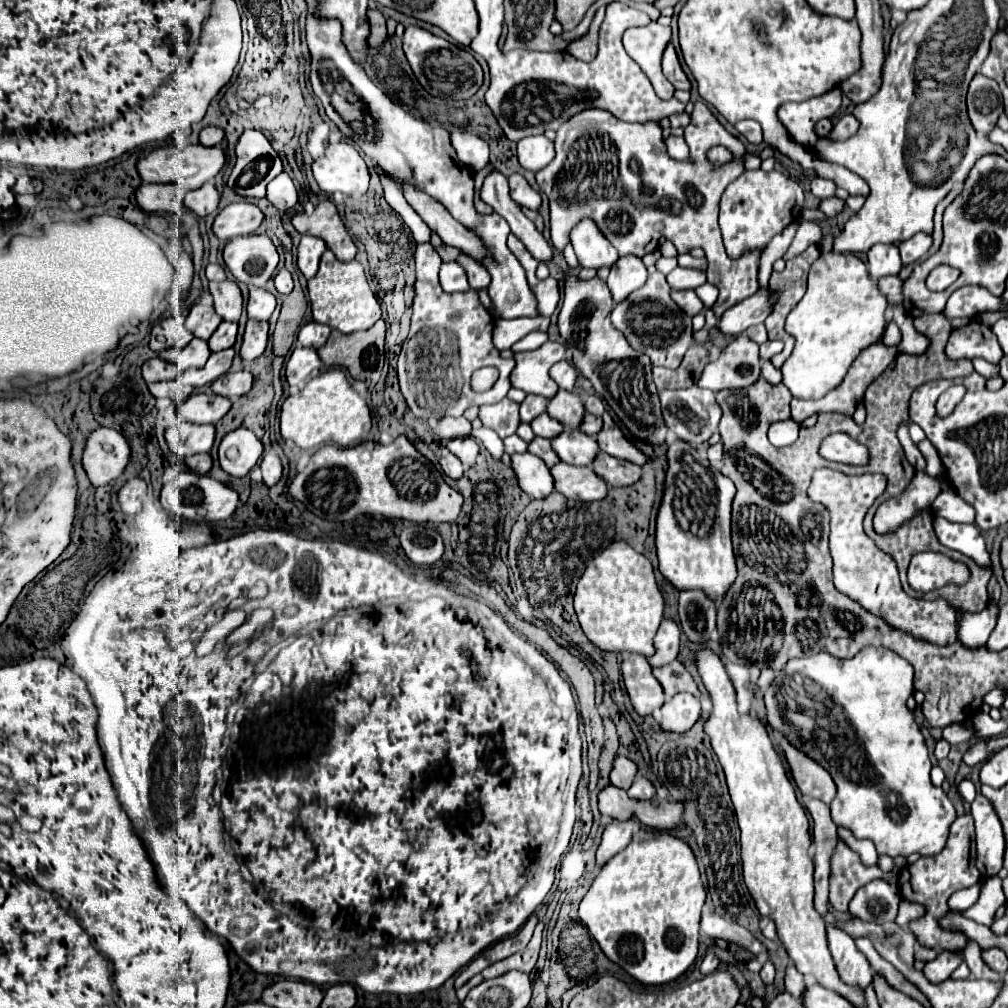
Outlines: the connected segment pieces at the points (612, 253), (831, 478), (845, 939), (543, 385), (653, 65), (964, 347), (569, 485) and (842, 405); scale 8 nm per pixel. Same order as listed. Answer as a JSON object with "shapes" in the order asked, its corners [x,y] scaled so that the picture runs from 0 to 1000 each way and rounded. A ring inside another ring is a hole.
{"shapes":[[[[577,218],[569,224],[567,232],[567,244],[571,248],[573,260],[577,266],[607,266],[613,260],[613,250],[607,246],[607,242],[597,234],[597,230],[591,226],[587,218]]],[[[813,464],[808,468],[806,480],[802,484],[802,494],[806,498],[815,498],[823,508],[823,548],[827,554],[827,581],[855,599],[861,607],[877,613],[891,625],[907,629],[911,633],[923,635],[925,639],[938,641],[948,635],[948,609],[946,603],[937,595],[909,595],[903,593],[893,579],[889,558],[877,550],[855,526],[855,516],[859,506],[877,488],[879,472],[875,470],[855,470],[839,472],[829,466]]],[[[821,917],[819,923],[821,923],[821,938],[837,976],[859,980],[865,974],[865,960],[859,948],[851,944],[845,929],[839,927],[837,923],[829,921],[827,917]]],[[[542,339],[534,347],[510,351],[512,365],[506,373],[508,383],[516,385],[524,391],[534,391],[540,395],[552,393],[556,387],[554,381],[544,373],[544,367],[560,355],[562,345],[554,339]],[[524,385],[524,387],[522,387]]],[[[645,22],[643,26],[623,28],[619,32],[619,48],[623,56],[643,73],[649,89],[655,97],[669,95],[669,85],[657,73],[657,52],[661,44],[667,40],[667,28],[655,26],[653,22]]],[[[962,319],[954,325],[944,327],[942,337],[938,341],[938,351],[944,357],[952,357],[952,355],[976,355],[982,361],[990,361],[996,353],[988,331],[976,323],[974,319]]],[[[552,460],[546,464],[552,486],[567,496],[599,496],[603,492],[603,480],[597,476],[585,462],[565,462],[565,460]]],[[[871,339],[871,341],[867,341],[867,343],[863,343],[863,345],[859,345],[853,353],[851,353],[851,357],[845,361],[845,365],[841,367],[841,371],[839,371],[839,375],[835,377],[835,381],[831,381],[831,385],[827,385],[825,389],[821,389],[815,397],[808,397],[808,399],[798,399],[798,397],[786,397],[786,415],[790,417],[790,419],[798,419],[802,413],[806,413],[808,409],[833,409],[833,411],[841,411],[841,413],[845,413],[847,411],[847,407],[849,407],[849,399],[857,393],[857,389],[859,389],[859,385],[871,375],[871,371],[875,371],[877,369],[877,365],[887,357],[887,353],[889,353],[889,343],[885,343],[885,345],[879,345],[875,339]]]]}

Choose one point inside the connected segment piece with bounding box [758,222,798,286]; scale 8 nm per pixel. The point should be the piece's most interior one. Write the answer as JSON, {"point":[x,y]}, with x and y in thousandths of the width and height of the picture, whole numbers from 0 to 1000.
{"point":[770,246]}

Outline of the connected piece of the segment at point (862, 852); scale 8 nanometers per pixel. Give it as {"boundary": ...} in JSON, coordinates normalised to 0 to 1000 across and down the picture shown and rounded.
{"boundary":[[[833,821],[831,825],[833,825],[833,831],[839,835],[839,839],[853,849],[857,859],[869,859],[871,857],[871,845],[869,845],[867,837],[863,837],[861,833],[849,833],[843,827],[843,823],[839,823],[839,821]]]}

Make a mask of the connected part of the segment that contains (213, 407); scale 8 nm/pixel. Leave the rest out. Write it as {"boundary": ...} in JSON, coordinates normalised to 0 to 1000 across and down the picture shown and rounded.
{"boundary":[[[202,389],[202,391],[190,391],[187,397],[179,401],[179,415],[190,421],[214,421],[220,417],[226,407],[230,405],[230,399],[222,393]]]}

